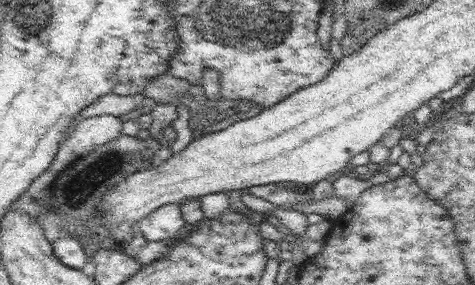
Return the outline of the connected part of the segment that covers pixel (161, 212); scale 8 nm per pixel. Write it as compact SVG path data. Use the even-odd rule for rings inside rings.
M166 204L155 210L149 217L143 218L136 225L147 241L169 240L175 242L185 228L180 204Z

